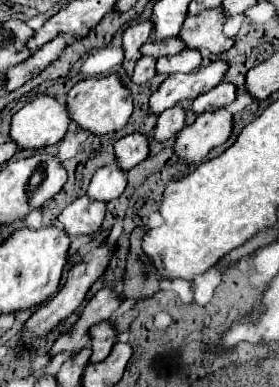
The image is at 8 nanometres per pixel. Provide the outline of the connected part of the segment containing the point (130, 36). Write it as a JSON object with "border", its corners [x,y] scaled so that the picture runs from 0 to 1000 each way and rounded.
{"border":[[[505,57],[484,67],[462,67],[441,83],[441,129],[448,129],[448,155],[441,155],[441,176],[448,186],[470,196],[477,191],[477,171],[484,160],[505,150],[498,124],[534,103],[541,88],[541,57]]]}

